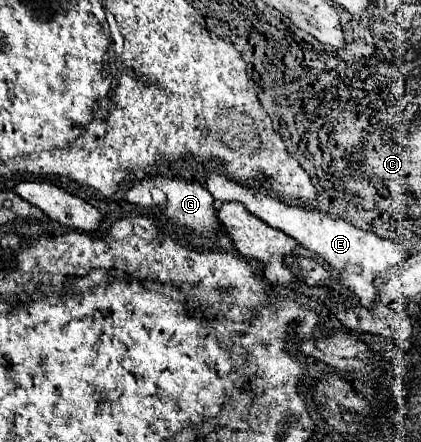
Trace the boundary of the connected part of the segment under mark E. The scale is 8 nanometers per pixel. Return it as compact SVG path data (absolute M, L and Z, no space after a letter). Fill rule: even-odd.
M208 172L206 174L206 186L208 186L208 192L214 196L214 200L244 204L246 210L252 212L254 216L258 216L262 222L266 222L268 226L288 234L298 244L306 246L310 252L314 252L324 262L328 262L338 272L336 274L338 280L346 288L350 288L358 296L360 304L366 306L366 308L372 308L372 304L378 302L376 286L372 284L376 280L376 276L380 272L386 272L386 270L394 268L398 264L398 260L404 260L404 252L402 252L404 244L402 242L380 238L374 232L356 228L350 222L346 222L342 218L334 218L324 210L312 210L312 208L306 208L306 206L286 204L278 198L272 198L268 192L264 194L260 188L242 186L242 184L230 180L230 178L226 178L224 174L218 174L218 172ZM398 248L400 248L400 256L396 260L394 250L398 250Z

